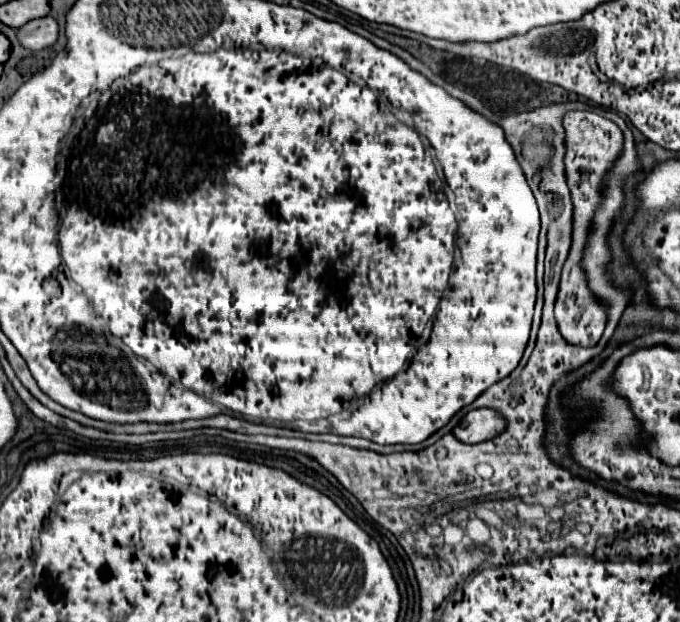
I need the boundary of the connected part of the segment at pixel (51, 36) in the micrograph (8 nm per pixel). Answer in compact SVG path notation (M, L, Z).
M45 15L39 19L33 19L17 29L17 39L25 49L41 51L45 47L51 47L59 37L59 27L53 17Z

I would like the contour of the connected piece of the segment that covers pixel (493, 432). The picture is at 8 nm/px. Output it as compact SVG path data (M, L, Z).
M489 407L473 409L453 429L453 435L463 443L483 443L503 433L505 425L507 421L505 417L501 417L499 411L489 409Z

